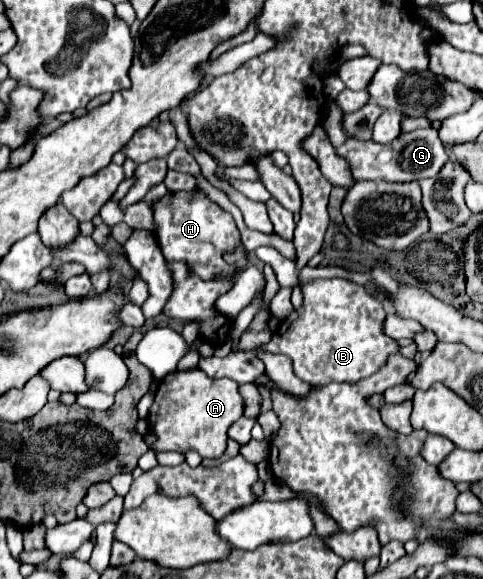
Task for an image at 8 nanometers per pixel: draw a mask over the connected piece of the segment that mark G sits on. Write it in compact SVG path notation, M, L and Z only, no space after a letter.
M334 100L324 104L324 120L322 126L328 128L328 136L332 144L336 144L336 152L340 152L352 164L354 180L374 180L374 182L412 182L436 176L440 168L448 162L448 154L438 138L434 128L414 130L408 134L400 134L390 144L376 144L374 140L352 138L344 128L344 112Z

